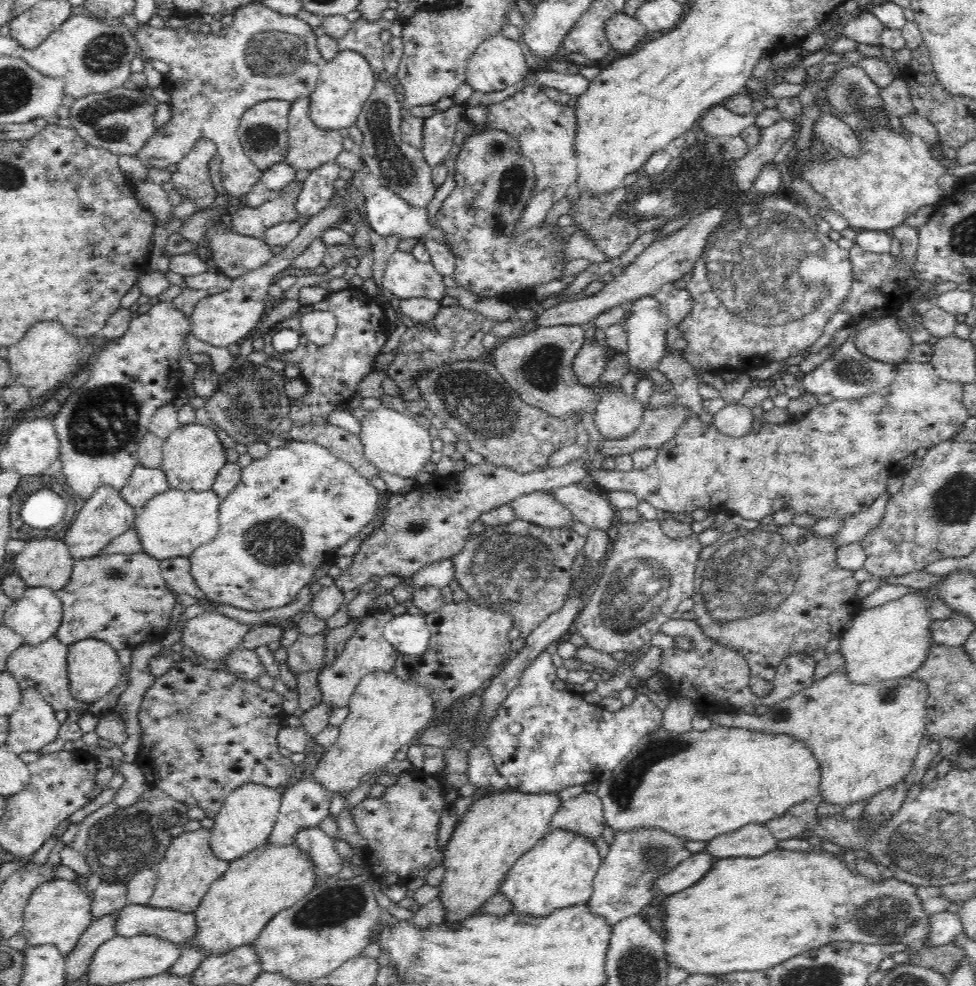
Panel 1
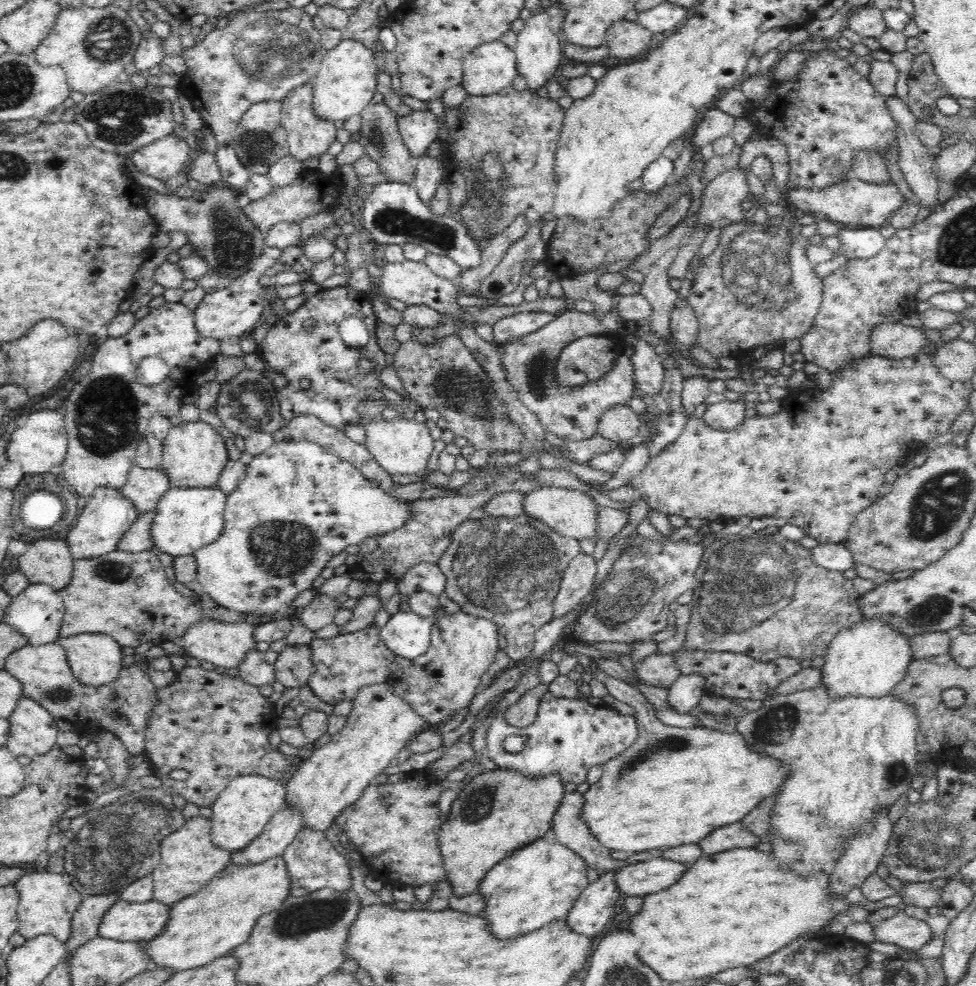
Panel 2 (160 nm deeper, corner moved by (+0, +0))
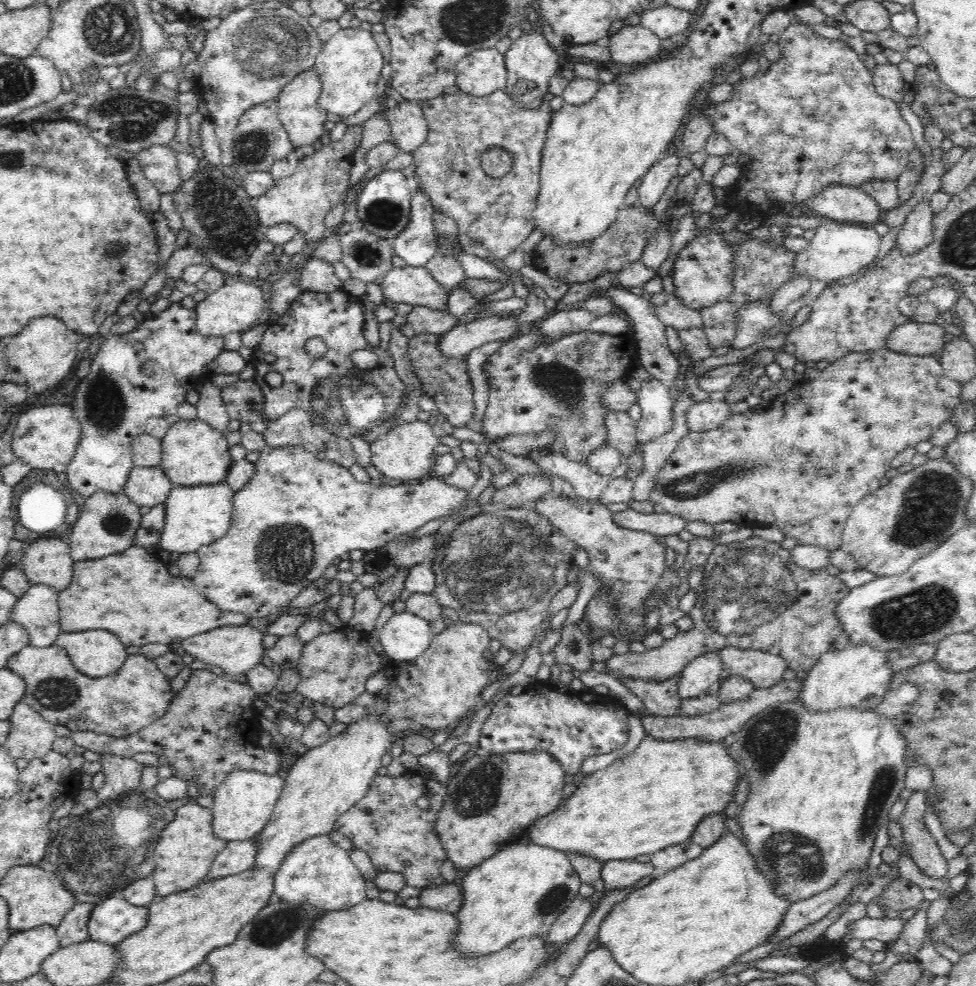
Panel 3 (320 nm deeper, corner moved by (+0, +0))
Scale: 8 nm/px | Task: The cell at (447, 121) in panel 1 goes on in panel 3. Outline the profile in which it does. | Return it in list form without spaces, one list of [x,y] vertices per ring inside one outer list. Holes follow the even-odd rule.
[[[423,190],[412,191],[410,218],[406,228],[395,236],[393,250],[408,266],[426,266],[438,254],[434,210],[430,197]]]

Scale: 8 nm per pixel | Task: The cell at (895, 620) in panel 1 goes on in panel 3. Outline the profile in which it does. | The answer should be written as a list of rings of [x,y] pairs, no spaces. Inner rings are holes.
[[[848,644],[846,648],[842,648],[842,650],[830,650],[828,652],[824,652],[822,656],[820,656],[820,660],[809,670],[808,675],[803,680],[803,685],[801,686],[799,695],[797,696],[797,700],[801,702],[805,706],[806,710],[810,712],[832,712],[832,710],[838,710],[838,708],[857,708],[858,710],[868,710],[868,708],[874,709],[877,707],[884,698],[884,695],[889,694],[888,685],[890,684],[891,678],[893,677],[893,670],[887,665],[886,659],[888,650],[876,650],[873,646],[869,644]]]

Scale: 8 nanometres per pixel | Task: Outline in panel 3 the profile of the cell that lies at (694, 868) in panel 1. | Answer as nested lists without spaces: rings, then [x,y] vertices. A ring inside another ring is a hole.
[[[610,860],[602,864],[602,878],[605,882],[605,891],[623,889],[634,886],[641,878],[653,875],[654,866],[649,862],[641,864],[635,860]]]

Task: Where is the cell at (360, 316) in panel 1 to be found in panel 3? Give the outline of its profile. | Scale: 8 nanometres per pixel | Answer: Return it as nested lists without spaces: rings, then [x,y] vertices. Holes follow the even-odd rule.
[[[336,290],[332,294],[325,292],[302,291],[295,298],[287,312],[278,320],[271,323],[271,326],[264,333],[264,337],[252,352],[249,364],[256,369],[255,382],[262,389],[264,399],[262,426],[276,422],[292,409],[304,409],[308,417],[315,425],[323,427],[344,439],[352,436],[361,436],[369,431],[372,425],[380,422],[392,420],[392,416],[398,412],[398,407],[404,398],[406,386],[400,381],[400,377],[395,370],[393,357],[387,350],[381,347],[373,347],[365,340],[362,333],[364,326],[364,313],[359,305],[360,297],[352,296],[344,290]],[[310,338],[322,338],[328,346],[328,352],[324,357],[315,358],[306,351],[304,346]],[[358,350],[370,350],[378,357],[378,366],[374,370],[359,370],[352,362],[351,355]],[[269,372],[277,372],[284,378],[282,386],[272,388],[265,380]]]

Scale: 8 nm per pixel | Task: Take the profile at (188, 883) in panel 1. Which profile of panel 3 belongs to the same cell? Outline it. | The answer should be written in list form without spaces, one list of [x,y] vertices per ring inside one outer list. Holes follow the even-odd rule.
[[[189,803],[176,810],[174,820],[164,826],[160,840],[156,841],[154,852],[156,869],[150,874],[155,884],[156,894],[168,896],[203,882],[216,856],[219,856],[227,845],[226,840],[215,836],[212,822],[213,811],[200,804]]]

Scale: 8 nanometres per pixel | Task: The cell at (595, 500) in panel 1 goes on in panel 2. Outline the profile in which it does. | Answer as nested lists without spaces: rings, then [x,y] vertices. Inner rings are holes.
[[[598,506],[597,544],[592,554],[594,560],[598,561],[606,554],[608,542],[628,524],[628,513],[624,512],[623,509]]]

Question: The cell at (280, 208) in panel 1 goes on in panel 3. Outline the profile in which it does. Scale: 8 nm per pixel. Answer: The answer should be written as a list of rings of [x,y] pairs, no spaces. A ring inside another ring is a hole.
[[[348,125],[340,140],[307,150],[304,157],[298,161],[294,174],[276,180],[268,192],[258,197],[254,209],[260,224],[266,228],[280,223],[293,224],[309,244],[326,237],[332,231],[324,225],[324,217],[340,202],[342,192],[347,189],[351,158],[361,140],[362,125]]]

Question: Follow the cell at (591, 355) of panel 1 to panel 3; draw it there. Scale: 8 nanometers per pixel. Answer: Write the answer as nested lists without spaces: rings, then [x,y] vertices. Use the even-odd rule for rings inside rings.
[[[534,325],[525,329],[522,334],[514,336],[503,343],[497,352],[483,365],[488,379],[488,405],[484,412],[483,432],[491,441],[497,438],[509,439],[531,438],[540,432],[555,432],[555,439],[548,448],[554,455],[562,455],[576,463],[587,464],[592,452],[598,451],[607,444],[605,425],[608,410],[603,408],[603,395],[617,381],[626,377],[638,366],[637,346],[633,336],[602,334],[598,332],[576,332],[556,340],[552,344],[535,341],[538,332]],[[587,342],[593,350],[580,355],[580,346]]]

